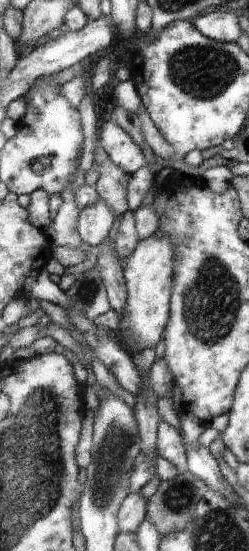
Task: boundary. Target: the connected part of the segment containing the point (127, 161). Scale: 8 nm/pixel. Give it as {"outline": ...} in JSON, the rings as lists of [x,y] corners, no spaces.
{"outline":[[[113,118],[99,128],[97,140],[101,142],[101,149],[109,156],[111,162],[129,176],[148,164],[142,148],[114,122]]]}

